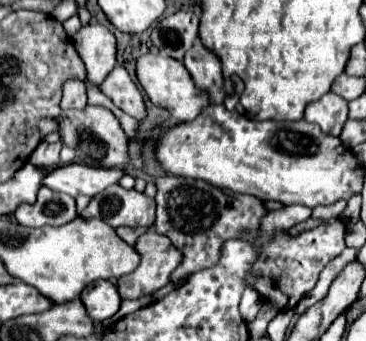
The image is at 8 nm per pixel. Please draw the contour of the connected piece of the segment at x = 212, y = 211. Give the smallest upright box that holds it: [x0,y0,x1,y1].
[154,175,266,281]

